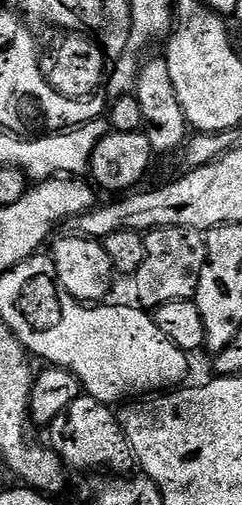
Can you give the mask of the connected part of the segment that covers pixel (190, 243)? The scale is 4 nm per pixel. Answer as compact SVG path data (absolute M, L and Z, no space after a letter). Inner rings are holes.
M165 227L145 232L144 265L132 276L137 302L146 309L157 309L172 301L193 300L200 273L206 264L207 236L187 227Z

